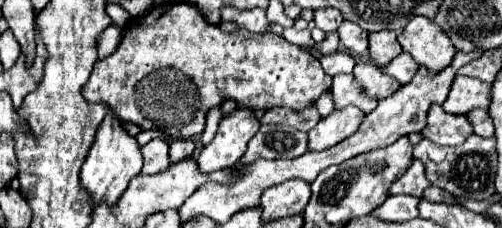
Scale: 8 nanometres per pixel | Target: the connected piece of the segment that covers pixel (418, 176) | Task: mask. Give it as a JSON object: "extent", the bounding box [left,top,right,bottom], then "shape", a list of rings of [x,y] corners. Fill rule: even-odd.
{"extent":[391,160,429,198],"shape":[[[413,160],[411,168],[391,186],[391,194],[411,194],[411,196],[421,198],[427,186],[429,186],[429,180],[425,178],[423,162]]]}

